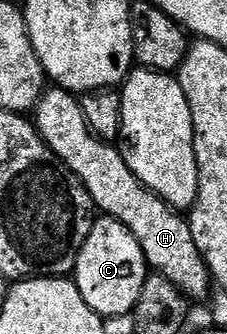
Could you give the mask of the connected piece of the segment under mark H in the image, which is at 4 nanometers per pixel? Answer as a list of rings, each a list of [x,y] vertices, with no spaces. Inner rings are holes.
[[[63,88],[46,91],[36,106],[35,123],[45,145],[77,175],[79,182],[83,182],[87,194],[91,194],[94,209],[127,226],[127,230],[135,234],[135,242],[139,242],[143,250],[146,265],[156,275],[167,277],[190,301],[208,301],[211,273],[201,257],[199,246],[195,246],[188,219],[135,178],[120,147],[89,131],[80,99]]]

